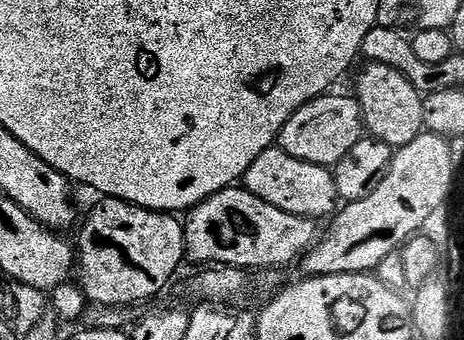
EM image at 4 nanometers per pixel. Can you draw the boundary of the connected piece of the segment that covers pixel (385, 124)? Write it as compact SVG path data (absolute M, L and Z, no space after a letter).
M371 62L363 66L365 68L356 80L354 95L360 103L360 113L364 116L367 135L386 142L393 150L404 148L425 131L424 96L402 73L390 66Z

